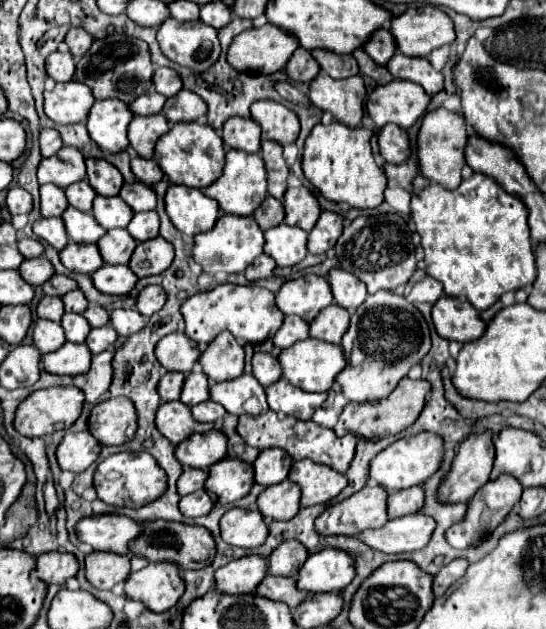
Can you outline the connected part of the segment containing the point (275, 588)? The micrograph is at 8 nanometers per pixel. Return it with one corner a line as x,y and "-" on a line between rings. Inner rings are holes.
266,574
264,580
258,584
256,596
284,602
290,608
296,608
296,604
300,604
306,598
304,592
296,592
296,584
292,584
292,578
276,578
270,574

